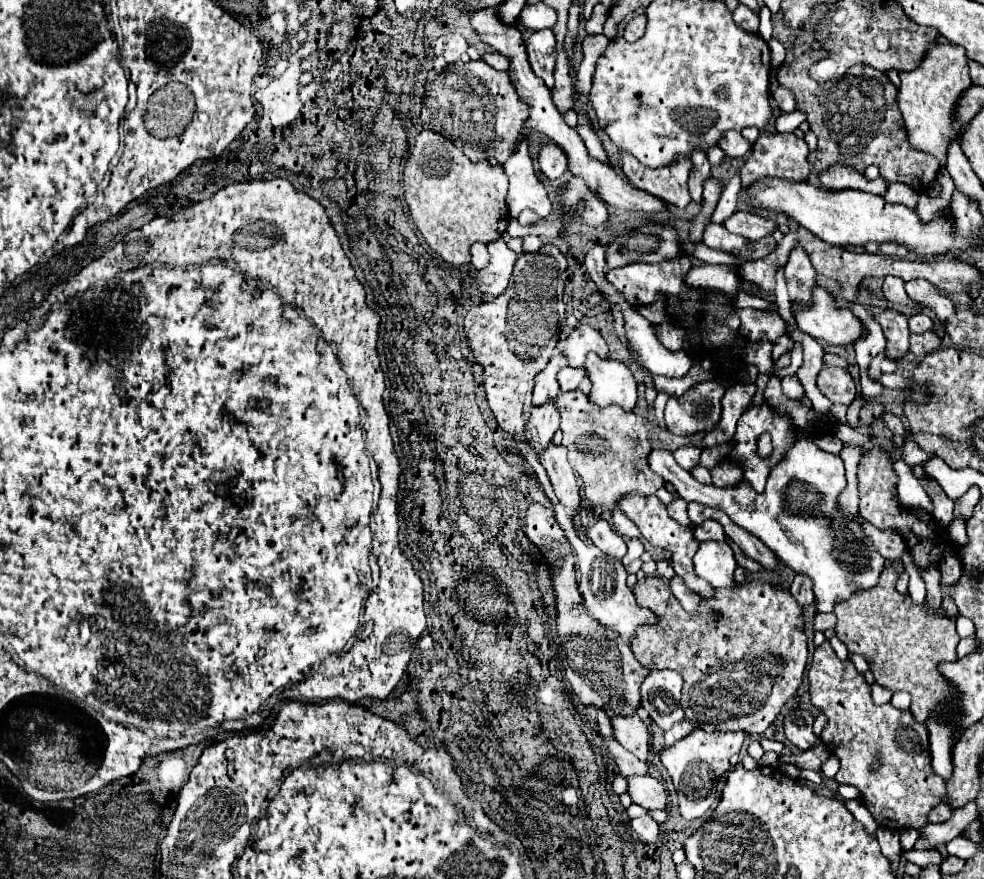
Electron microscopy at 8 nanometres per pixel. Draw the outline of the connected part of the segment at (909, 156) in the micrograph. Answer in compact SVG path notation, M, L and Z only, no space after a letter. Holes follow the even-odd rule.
M808 50L794 62L784 64L778 74L780 86L792 88L798 100L798 110L806 112L810 130L818 136L814 170L824 172L836 164L842 164L864 172L870 164L876 164L888 182L904 182L924 194L928 184L936 178L940 164L934 156L910 148L902 114L898 112L898 88L884 72L866 64L848 68L840 78L826 82L812 80L808 70L824 56L828 56L826 50ZM840 80L848 82L846 88L838 86Z

